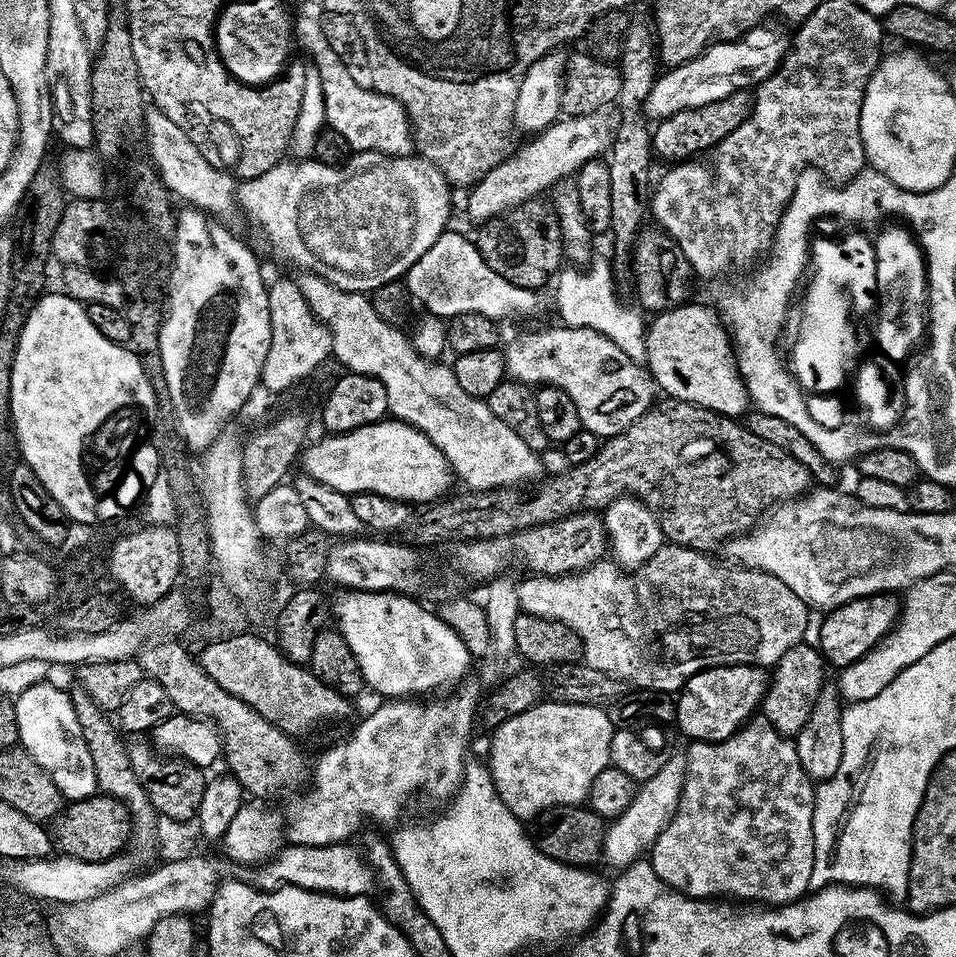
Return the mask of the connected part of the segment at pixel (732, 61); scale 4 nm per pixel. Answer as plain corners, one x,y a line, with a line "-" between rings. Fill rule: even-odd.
757,26
744,33
739,40
721,40
707,50
688,60
661,71
653,82
652,92
644,100
643,113
649,121
665,120
678,110
706,106
718,102
735,92
743,92
761,84
770,74
774,74
784,61
790,47
789,37
784,37
780,28

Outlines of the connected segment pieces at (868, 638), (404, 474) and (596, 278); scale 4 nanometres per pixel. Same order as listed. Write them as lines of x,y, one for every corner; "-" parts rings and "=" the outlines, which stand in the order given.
892,594
863,596
854,602
831,609
822,622
818,645
821,656
833,669
839,670
858,662
869,650
879,644
888,631
896,625
900,615
901,601
=
395,418
367,424
353,432
328,434
317,444
309,443
302,452
303,475
345,494
377,492
409,505
428,506
438,501
454,484
448,459
417,428
=
593,257
588,264
588,267
577,268
574,266
567,267
555,277
554,285
556,284
556,308
560,311
560,316
563,323
574,328
592,329
610,341
614,342
628,358
633,362
643,363
645,361
645,342
644,333
646,331
646,320
641,311
630,309
618,298
618,294
614,288
616,279
613,265
611,261
604,258

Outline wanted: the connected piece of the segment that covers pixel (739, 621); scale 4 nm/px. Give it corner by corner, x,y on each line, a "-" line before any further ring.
666,542
631,574
625,574
608,558
571,576
532,574
529,580
520,580
516,590
520,611
565,624
580,641
584,663
637,689
676,694
691,676
707,668
754,664
771,669
790,646
803,641
808,604
774,574
731,563
715,564
708,559
712,558
705,553

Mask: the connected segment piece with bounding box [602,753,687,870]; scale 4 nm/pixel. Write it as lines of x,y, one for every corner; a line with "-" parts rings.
683,753
669,755
658,773
654,774
653,778
641,783
630,806
607,825
602,856
603,859
608,860
610,867
616,868
615,870
623,870
629,864
635,863
648,849
651,849
658,834
671,820
680,803
680,788
684,784
686,760
687,757

